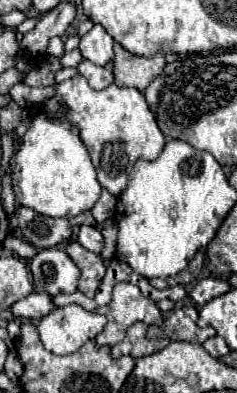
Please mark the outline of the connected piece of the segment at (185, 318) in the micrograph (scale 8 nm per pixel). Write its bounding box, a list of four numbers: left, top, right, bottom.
[162,305,216,344]

